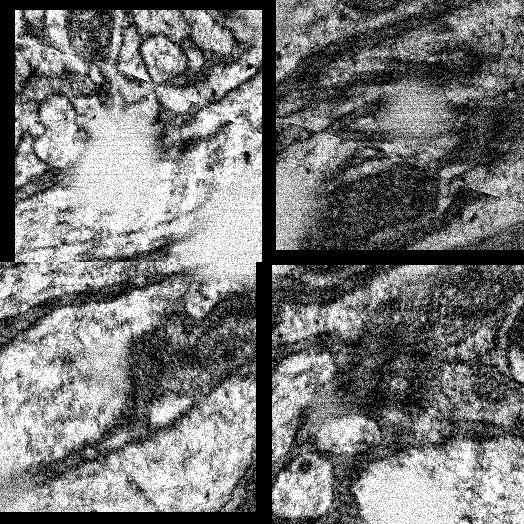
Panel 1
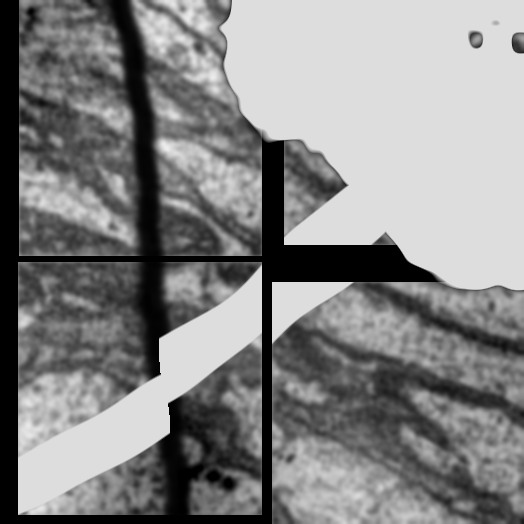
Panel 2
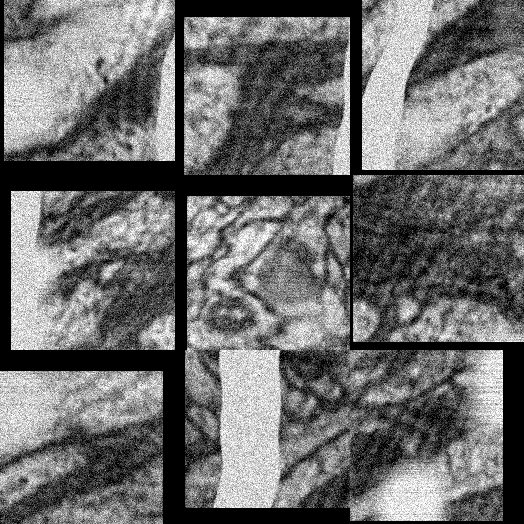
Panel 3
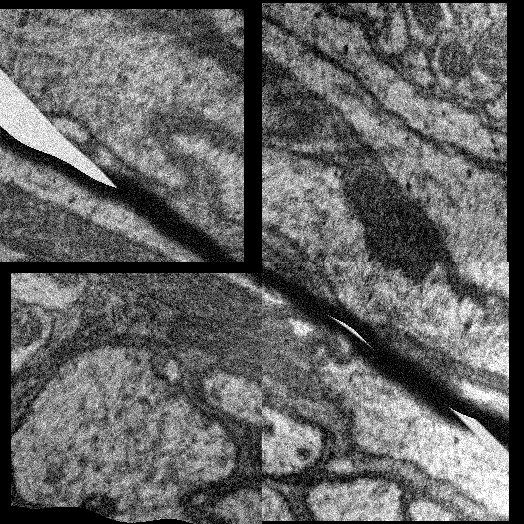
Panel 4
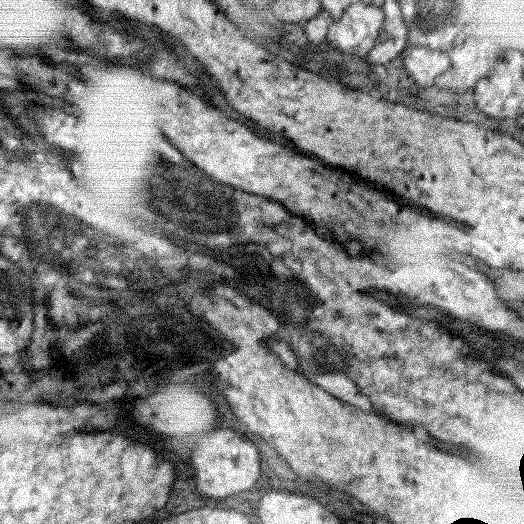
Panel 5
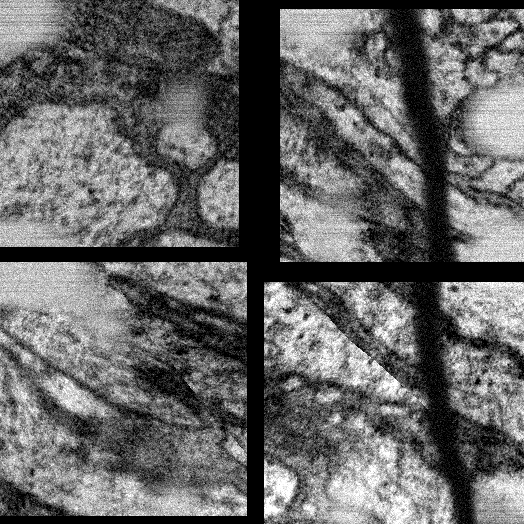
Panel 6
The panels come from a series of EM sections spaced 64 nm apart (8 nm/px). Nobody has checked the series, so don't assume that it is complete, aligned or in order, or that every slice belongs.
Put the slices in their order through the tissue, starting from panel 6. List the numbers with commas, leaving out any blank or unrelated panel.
6, 4, 3, 2, 1, 5

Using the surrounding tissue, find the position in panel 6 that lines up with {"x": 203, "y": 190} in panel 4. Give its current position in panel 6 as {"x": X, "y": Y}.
{"x": 199, "y": 423}

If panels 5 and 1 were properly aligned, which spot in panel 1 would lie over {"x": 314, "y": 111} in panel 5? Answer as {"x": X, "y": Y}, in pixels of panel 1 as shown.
{"x": 230, "y": 160}

